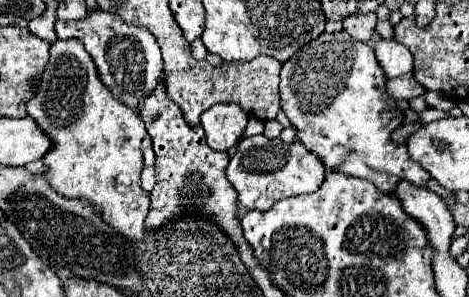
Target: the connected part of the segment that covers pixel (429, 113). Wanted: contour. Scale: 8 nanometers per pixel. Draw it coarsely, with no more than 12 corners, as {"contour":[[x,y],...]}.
{"contour":[[428,107],[419,114],[426,124],[446,117],[448,112]]}

